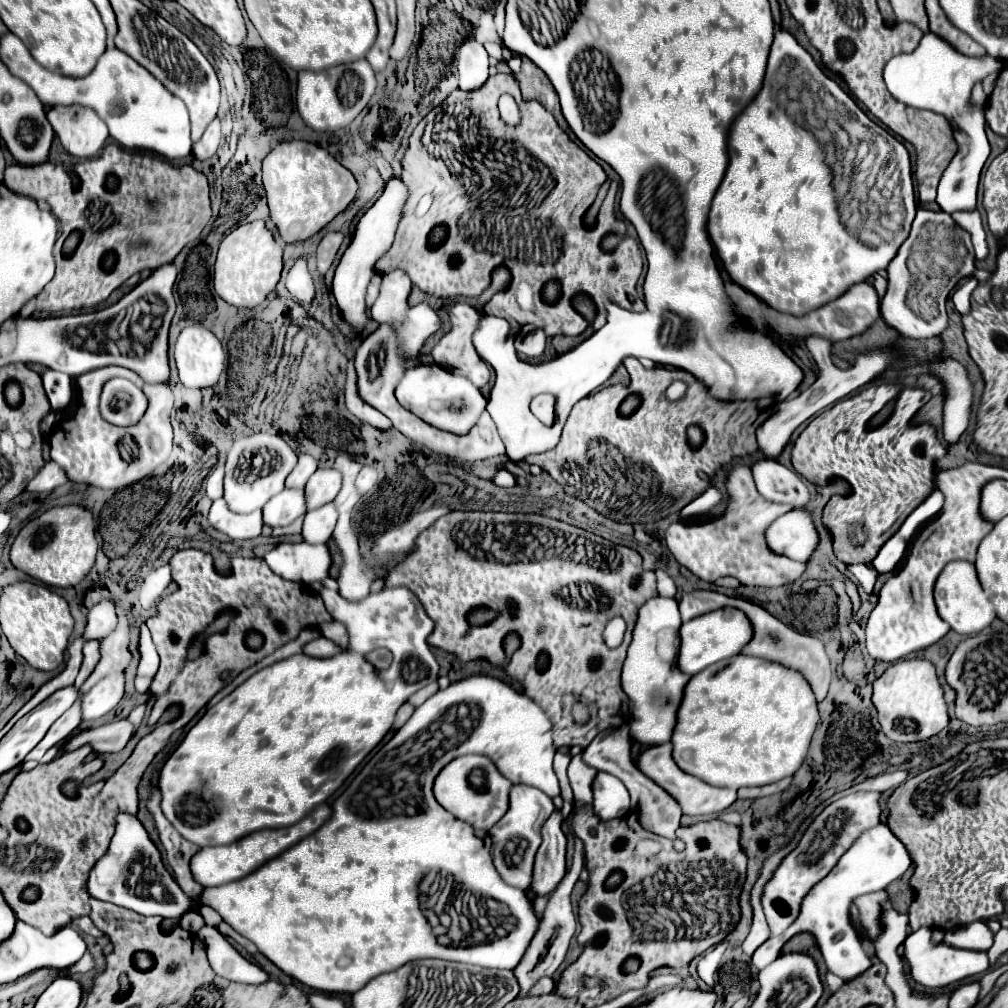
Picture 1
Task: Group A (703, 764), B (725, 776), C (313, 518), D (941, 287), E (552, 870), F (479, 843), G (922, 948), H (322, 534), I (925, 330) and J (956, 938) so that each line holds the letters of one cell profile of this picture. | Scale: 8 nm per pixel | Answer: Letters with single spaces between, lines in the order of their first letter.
A B
C H
D I
E
F
G
J

